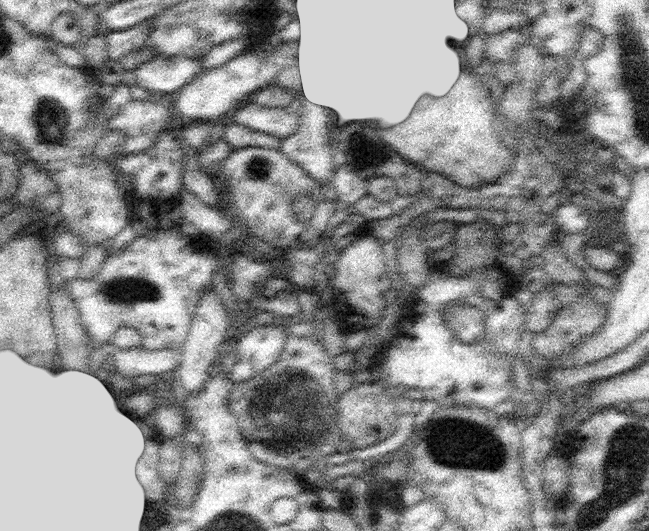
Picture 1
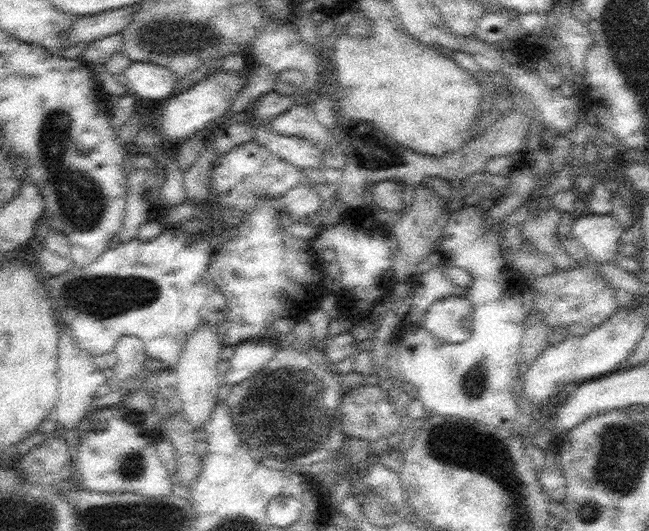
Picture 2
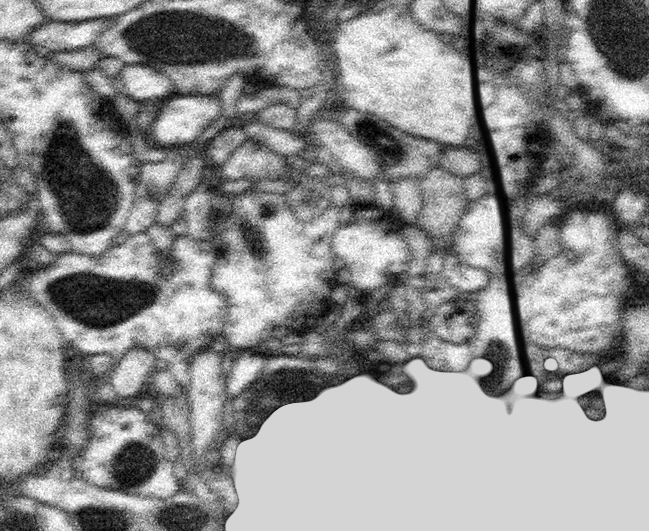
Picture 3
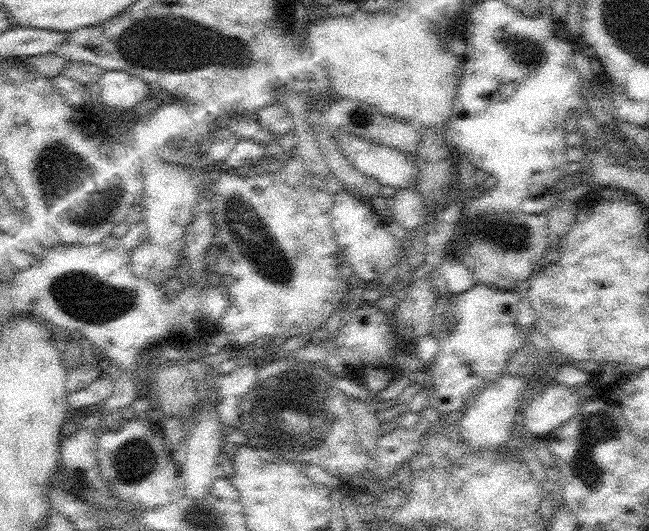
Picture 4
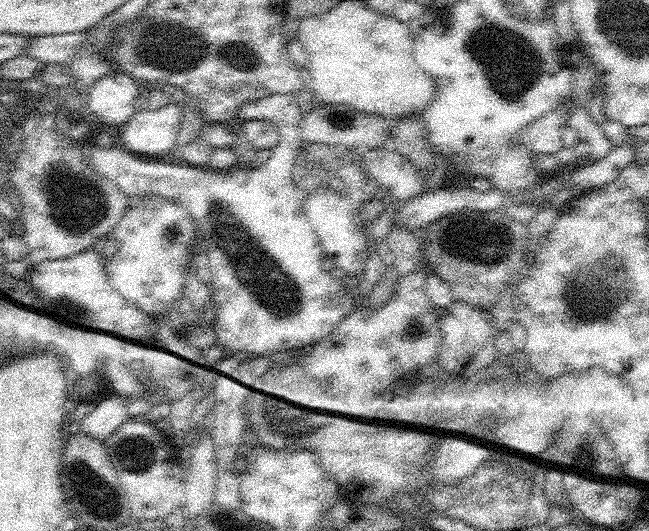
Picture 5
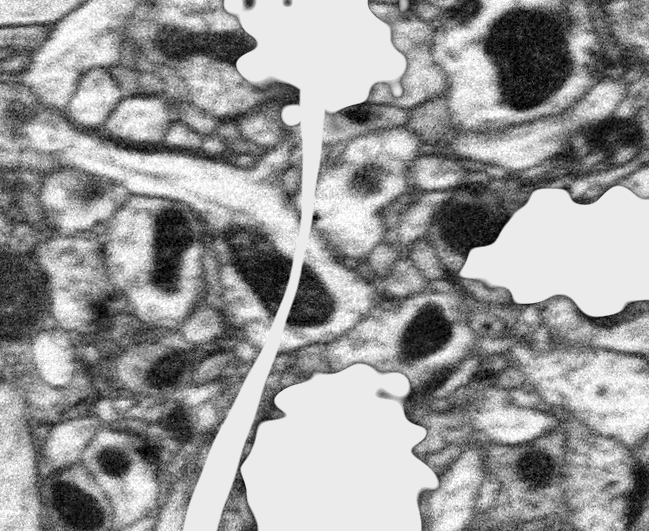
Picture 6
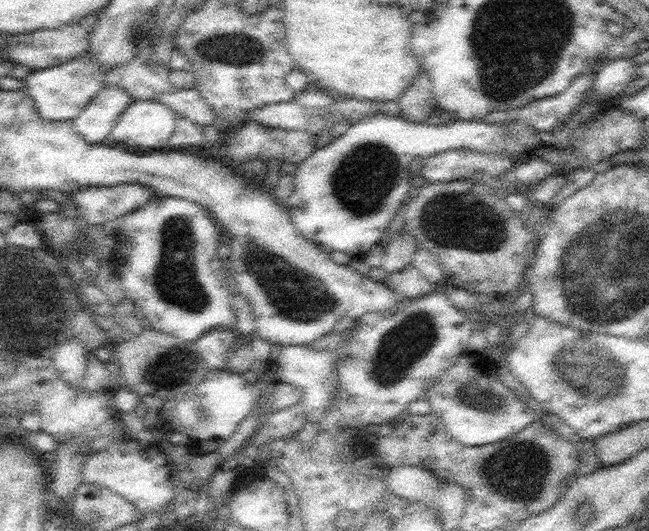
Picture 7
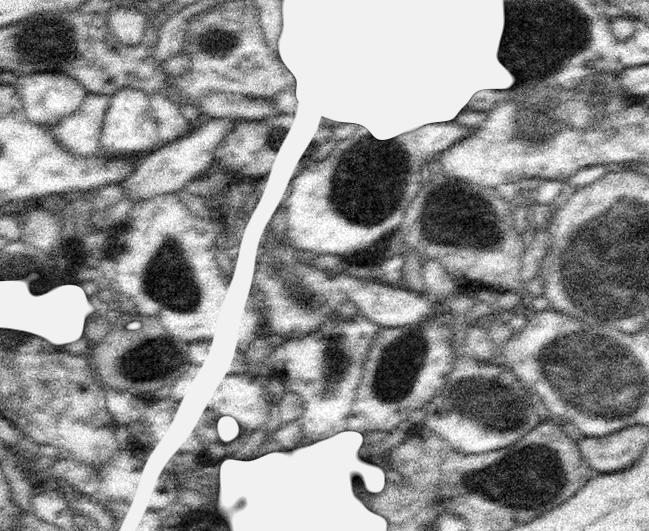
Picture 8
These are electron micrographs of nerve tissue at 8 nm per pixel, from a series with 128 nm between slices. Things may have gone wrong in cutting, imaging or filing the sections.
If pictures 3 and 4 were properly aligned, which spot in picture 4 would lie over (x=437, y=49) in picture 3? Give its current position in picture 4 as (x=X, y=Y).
(x=434, y=45)

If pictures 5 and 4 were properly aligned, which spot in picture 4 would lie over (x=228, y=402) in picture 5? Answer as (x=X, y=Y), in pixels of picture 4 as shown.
(x=225, y=406)

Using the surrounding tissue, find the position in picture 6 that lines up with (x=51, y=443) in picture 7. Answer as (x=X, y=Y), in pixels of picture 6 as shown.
(x=36, y=440)

